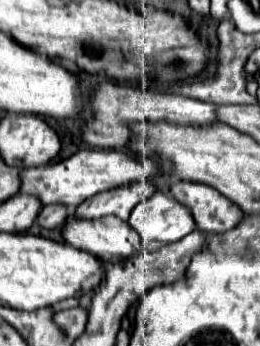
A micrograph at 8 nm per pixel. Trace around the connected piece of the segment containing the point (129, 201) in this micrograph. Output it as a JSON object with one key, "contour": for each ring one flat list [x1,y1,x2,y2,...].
{"contour":[[136,180,126,186,118,186,116,190,100,192,88,200,84,200,76,208,78,218,102,218,102,216,118,216,120,220,128,220,130,212,138,202,150,198,156,192,156,186,150,180]]}

